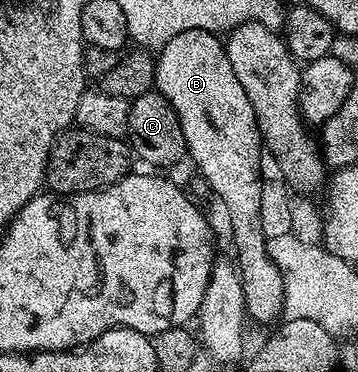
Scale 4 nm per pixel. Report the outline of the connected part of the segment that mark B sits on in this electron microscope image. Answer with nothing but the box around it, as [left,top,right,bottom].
[155,30,284,324]

